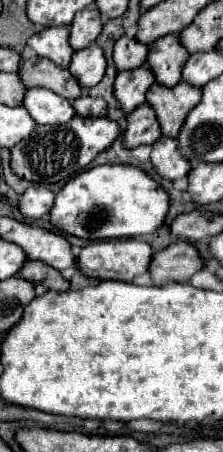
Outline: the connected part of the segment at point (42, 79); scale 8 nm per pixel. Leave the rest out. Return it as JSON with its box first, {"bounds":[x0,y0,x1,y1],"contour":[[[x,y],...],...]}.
{"bounds":[17,56,81,100],"contour":[[[21,56],[17,74],[25,88],[33,88],[33,86],[49,88],[51,92],[55,92],[67,100],[75,100],[81,96],[81,88],[73,80],[73,76],[67,70],[57,68],[53,62],[49,62],[45,58],[35,56],[35,62],[33,62],[33,58]]]}

